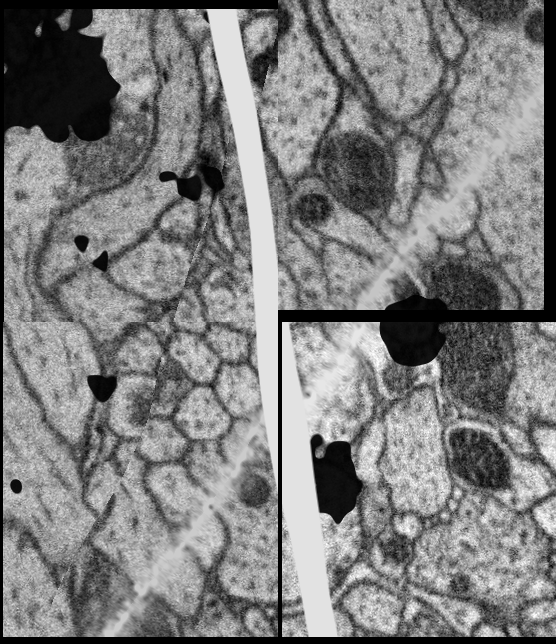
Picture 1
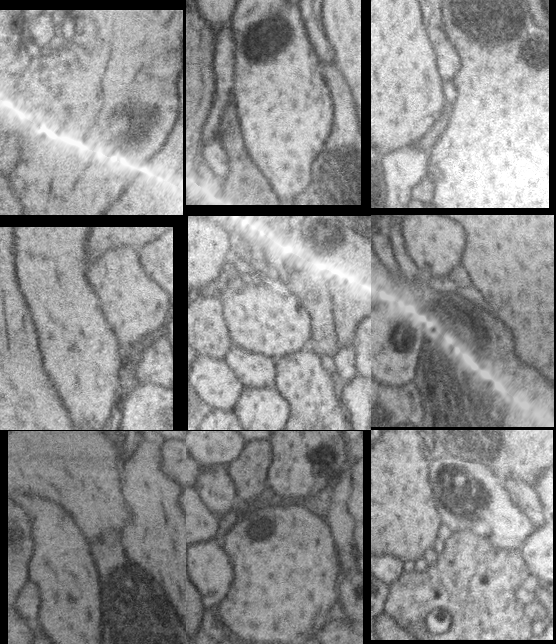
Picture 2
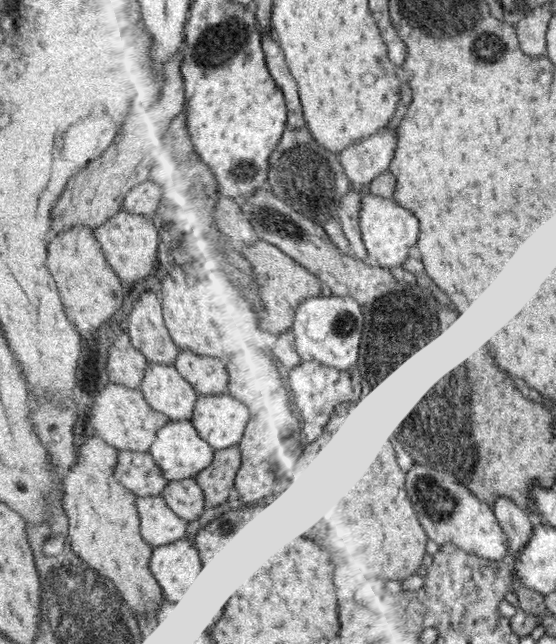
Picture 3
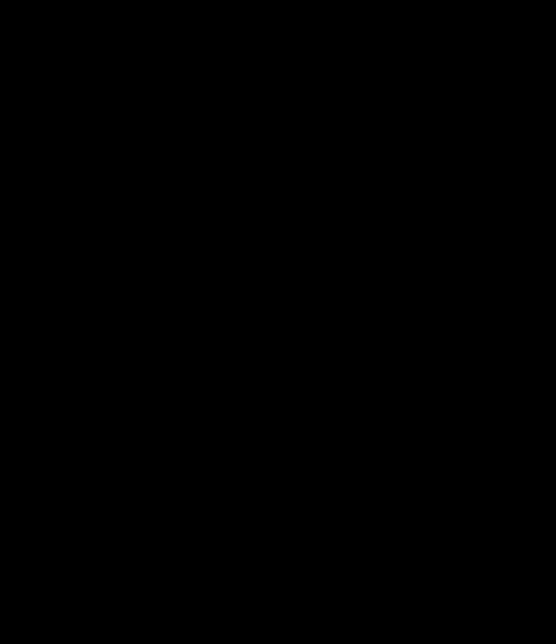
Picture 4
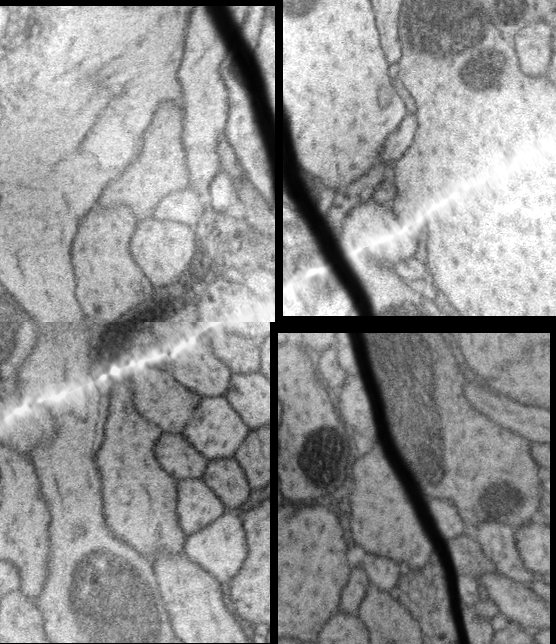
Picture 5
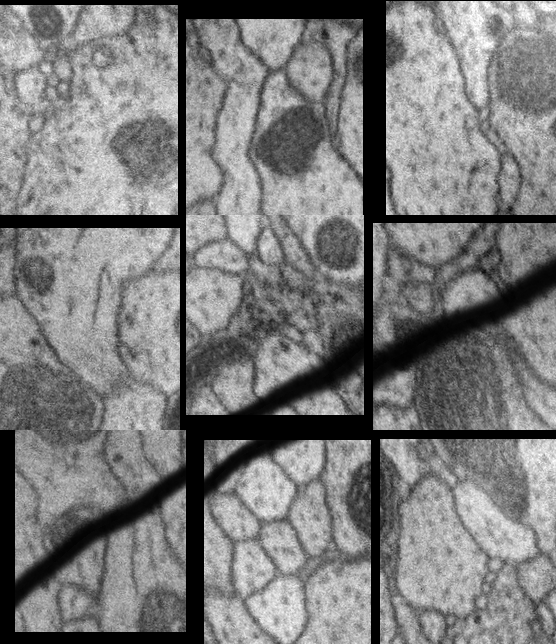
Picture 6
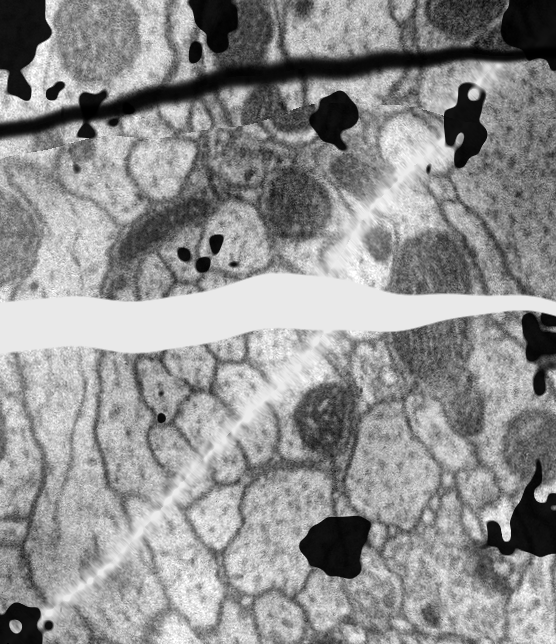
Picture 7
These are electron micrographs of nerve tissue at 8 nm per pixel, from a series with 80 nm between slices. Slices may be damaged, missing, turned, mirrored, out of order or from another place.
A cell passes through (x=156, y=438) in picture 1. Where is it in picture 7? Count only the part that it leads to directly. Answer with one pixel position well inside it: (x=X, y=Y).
(x=175, y=453)

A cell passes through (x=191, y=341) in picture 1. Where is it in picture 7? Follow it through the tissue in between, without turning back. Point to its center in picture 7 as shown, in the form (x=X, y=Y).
(x=187, y=356)

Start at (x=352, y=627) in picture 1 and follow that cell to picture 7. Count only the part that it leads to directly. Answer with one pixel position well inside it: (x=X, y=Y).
(x=282, y=620)

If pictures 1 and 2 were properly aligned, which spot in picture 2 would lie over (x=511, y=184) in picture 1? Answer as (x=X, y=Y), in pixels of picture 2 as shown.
(x=497, y=222)

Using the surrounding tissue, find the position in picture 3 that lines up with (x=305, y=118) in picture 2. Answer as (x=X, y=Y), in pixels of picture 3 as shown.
(x=256, y=115)

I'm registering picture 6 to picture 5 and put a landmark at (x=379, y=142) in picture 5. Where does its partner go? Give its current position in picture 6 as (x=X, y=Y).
(x=481, y=202)

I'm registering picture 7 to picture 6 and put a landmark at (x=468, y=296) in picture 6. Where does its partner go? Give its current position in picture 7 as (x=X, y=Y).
(x=403, y=140)

